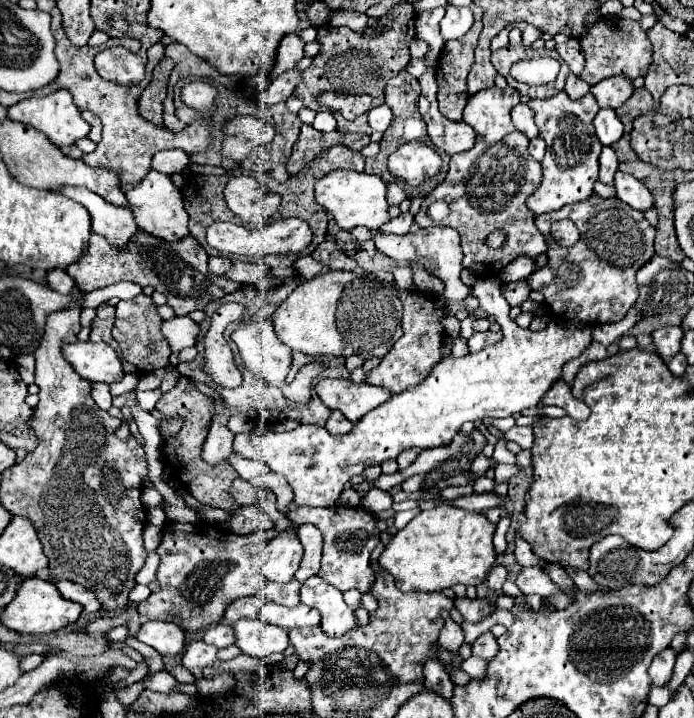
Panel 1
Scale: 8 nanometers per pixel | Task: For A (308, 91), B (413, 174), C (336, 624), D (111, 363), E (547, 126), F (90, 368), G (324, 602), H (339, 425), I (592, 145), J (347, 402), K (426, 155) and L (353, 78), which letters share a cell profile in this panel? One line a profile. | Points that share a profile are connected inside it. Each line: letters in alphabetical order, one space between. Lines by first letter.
A L
B K
C G
D F
E I
H
J

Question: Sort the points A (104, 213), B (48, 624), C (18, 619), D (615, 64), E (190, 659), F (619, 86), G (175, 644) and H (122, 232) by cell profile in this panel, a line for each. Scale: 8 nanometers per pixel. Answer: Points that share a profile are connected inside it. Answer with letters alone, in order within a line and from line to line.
A H
B C
D
E
F
G

